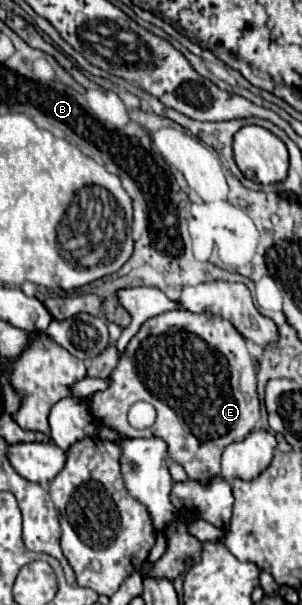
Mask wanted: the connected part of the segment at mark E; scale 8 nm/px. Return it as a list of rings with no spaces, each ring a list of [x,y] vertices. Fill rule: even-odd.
[[[166,311],[148,319],[128,343],[110,379],[112,383],[106,391],[94,393],[88,399],[96,423],[118,429],[122,437],[154,435],[164,439],[168,443],[170,459],[180,463],[190,479],[204,485],[220,475],[220,457],[224,447],[228,447],[228,443],[238,443],[240,439],[244,439],[244,435],[250,435],[260,419],[254,359],[248,353],[242,335],[232,327],[232,323],[212,313]],[[136,401],[152,403],[158,413],[156,423],[142,431],[130,427],[126,419],[130,405],[134,405]]]

